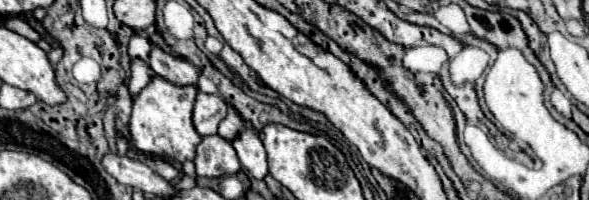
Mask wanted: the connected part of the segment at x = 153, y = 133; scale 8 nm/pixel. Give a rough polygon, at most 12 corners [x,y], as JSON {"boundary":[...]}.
{"boundary":[[159,74],[133,100],[133,146],[175,162],[201,140],[197,86]]}

